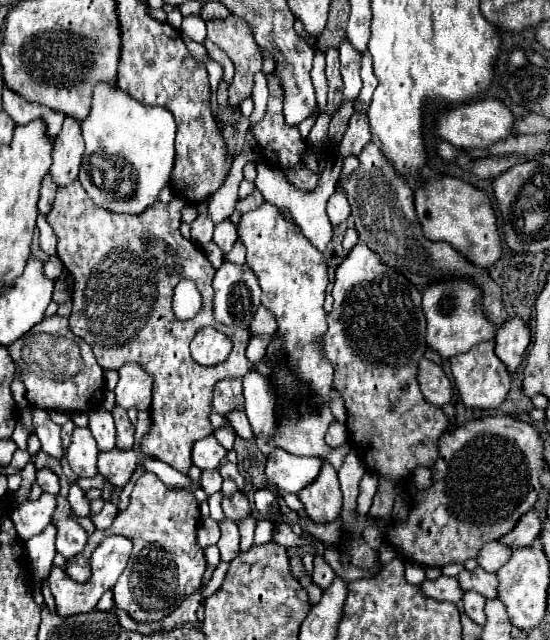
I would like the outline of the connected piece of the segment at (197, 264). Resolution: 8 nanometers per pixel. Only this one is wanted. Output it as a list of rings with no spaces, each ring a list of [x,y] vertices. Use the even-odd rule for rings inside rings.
[[[75,179],[57,189],[57,197],[47,215],[57,235],[57,255],[75,279],[73,311],[69,317],[71,331],[91,345],[103,369],[137,363],[153,377],[153,425],[141,445],[145,453],[169,463],[179,473],[187,473],[191,467],[193,443],[213,433],[209,423],[213,385],[227,377],[241,379],[251,367],[245,357],[251,335],[219,325],[213,319],[211,281],[215,269],[203,249],[179,231],[181,211],[187,205],[185,199],[175,197],[167,205],[157,201],[137,217],[113,213],[97,207]],[[181,279],[191,279],[203,295],[201,311],[189,321],[179,321],[171,309],[173,289]],[[203,327],[215,327],[229,335],[233,349],[227,361],[211,367],[201,367],[193,361],[189,343]]]

